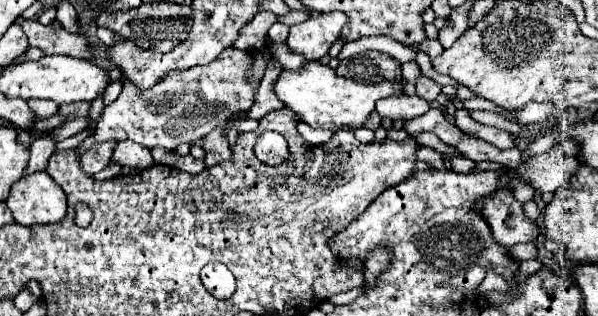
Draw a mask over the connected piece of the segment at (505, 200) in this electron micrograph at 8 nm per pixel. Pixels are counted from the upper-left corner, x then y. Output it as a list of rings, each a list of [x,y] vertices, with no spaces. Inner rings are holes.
[[[499,190],[493,198],[479,200],[479,210],[491,224],[495,242],[501,246],[511,248],[519,242],[535,242],[541,234],[537,224],[523,214],[523,206],[509,190]]]

